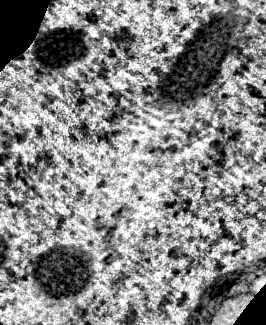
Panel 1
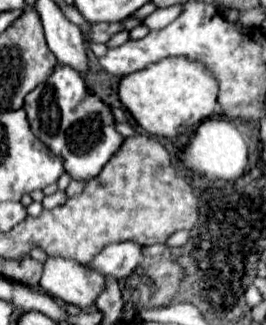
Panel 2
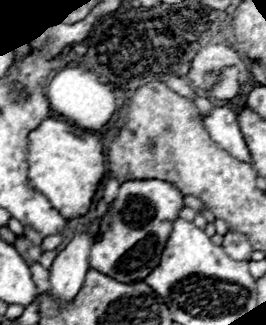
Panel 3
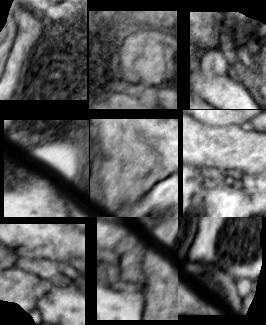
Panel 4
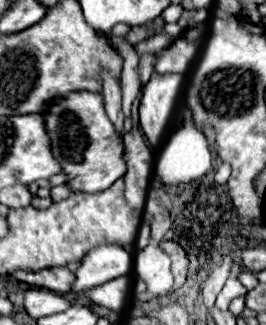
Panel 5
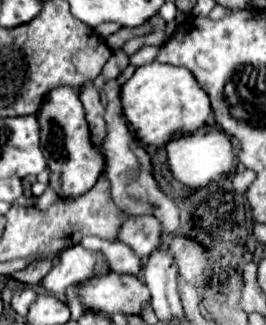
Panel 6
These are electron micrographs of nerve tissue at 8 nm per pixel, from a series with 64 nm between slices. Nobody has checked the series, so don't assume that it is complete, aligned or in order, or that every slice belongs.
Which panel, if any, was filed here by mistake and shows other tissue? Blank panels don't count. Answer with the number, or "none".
1

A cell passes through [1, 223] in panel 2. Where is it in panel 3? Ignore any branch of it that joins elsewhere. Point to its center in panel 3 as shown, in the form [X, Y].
[239, 245]

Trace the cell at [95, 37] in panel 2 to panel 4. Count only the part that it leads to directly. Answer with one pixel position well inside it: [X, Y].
[101, 273]

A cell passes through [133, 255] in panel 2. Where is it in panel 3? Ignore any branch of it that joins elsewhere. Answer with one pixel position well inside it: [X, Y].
[221, 121]

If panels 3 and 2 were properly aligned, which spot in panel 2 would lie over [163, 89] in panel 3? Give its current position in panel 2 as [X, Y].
[177, 226]

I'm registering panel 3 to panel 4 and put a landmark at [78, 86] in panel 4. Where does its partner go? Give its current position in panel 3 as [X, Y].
[135, 76]

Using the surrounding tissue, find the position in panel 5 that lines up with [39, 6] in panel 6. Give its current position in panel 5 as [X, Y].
[50, 9]

